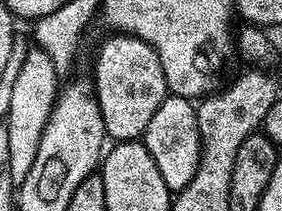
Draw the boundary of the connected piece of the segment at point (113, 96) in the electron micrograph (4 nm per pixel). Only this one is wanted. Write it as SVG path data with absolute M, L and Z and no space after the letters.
M109 34L109 39L96 55L96 79L94 94L100 108L102 131L112 141L136 141L143 136L150 117L158 113L158 105L170 94L166 77L162 73L162 61L146 41L133 35Z

